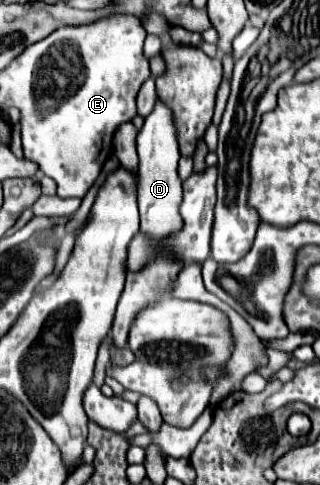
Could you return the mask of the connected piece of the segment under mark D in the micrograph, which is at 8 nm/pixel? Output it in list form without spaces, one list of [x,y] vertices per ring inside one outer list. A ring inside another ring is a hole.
[[[161,101],[155,105],[149,117],[137,135],[137,151],[139,151],[139,213],[141,213],[141,233],[145,233],[151,241],[163,241],[165,237],[181,231],[183,219],[179,215],[179,205],[183,199],[181,179],[177,175],[179,147],[177,135],[173,127],[171,109]]]

